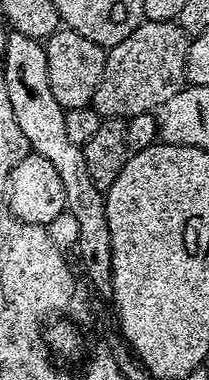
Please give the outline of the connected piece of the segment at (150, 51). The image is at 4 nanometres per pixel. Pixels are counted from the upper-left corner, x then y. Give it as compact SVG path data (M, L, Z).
M146 20L123 42L108 49L103 78L93 95L92 108L102 118L128 118L144 112L156 113L169 98L179 94L187 84L185 59L190 37L176 22Z

